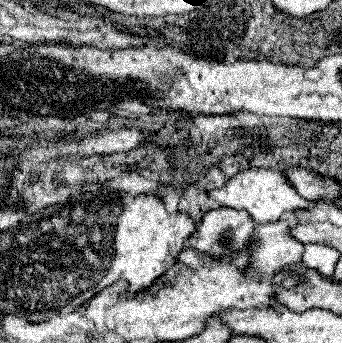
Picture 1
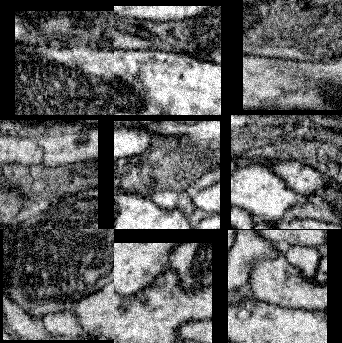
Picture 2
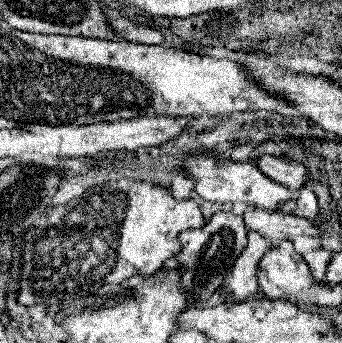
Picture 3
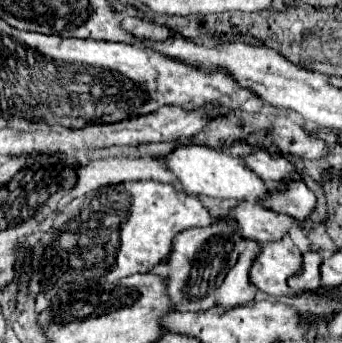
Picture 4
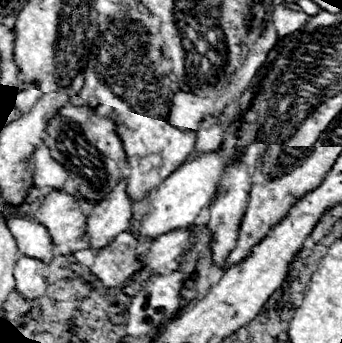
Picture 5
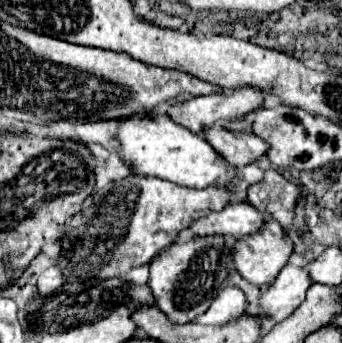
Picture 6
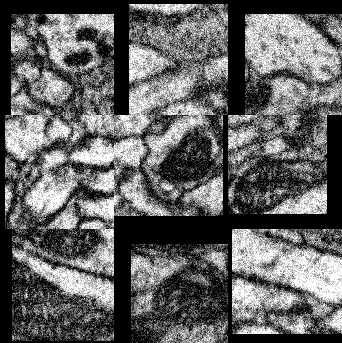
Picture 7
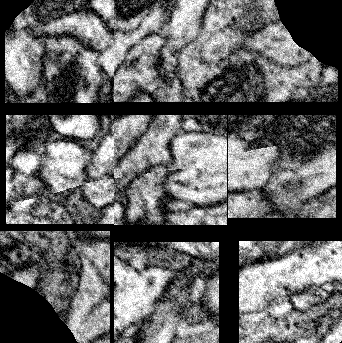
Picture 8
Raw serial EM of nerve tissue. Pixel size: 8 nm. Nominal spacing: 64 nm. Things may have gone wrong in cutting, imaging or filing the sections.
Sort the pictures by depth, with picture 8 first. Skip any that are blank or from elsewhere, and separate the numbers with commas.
8, 7, 6, 5, 4, 3, 2, 1

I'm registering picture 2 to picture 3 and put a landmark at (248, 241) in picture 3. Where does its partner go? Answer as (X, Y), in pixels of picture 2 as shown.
(233, 241)

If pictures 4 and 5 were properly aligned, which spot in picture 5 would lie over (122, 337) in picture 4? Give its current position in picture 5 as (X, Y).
(28, 54)

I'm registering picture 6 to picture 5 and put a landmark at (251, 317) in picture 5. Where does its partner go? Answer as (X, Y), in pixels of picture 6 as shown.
(272, 50)

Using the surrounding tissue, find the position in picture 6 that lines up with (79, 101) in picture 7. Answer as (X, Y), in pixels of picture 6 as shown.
(296, 202)

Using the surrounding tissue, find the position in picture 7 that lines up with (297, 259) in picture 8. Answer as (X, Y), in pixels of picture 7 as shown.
(268, 266)

